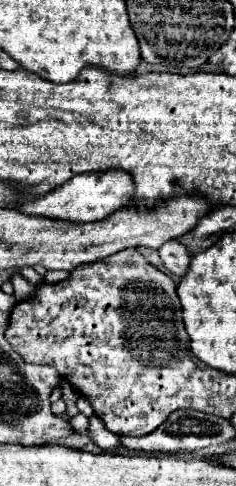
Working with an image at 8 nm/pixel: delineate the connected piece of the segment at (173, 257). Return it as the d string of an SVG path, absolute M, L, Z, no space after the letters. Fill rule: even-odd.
M168 240L168 244L158 248L158 254L160 254L160 260L164 262L164 266L172 274L178 274L178 276L182 276L190 264L188 250L178 240Z

